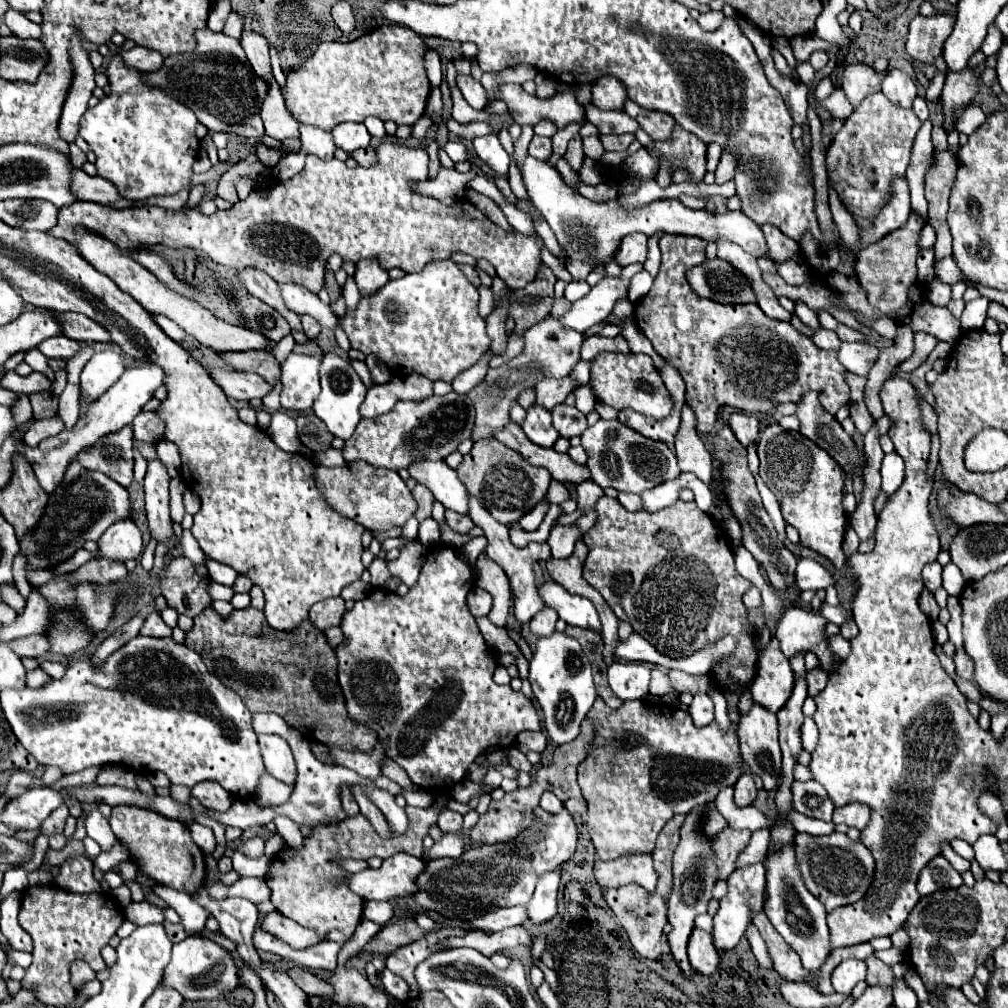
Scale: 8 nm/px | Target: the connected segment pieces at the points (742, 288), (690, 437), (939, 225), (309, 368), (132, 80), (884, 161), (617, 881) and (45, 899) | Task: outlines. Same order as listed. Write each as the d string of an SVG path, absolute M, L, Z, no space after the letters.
M720 258L706 260L686 272L686 280L690 288L708 300L720 302L720 304L756 304L754 290L746 286L746 278L738 274L728 262L722 262Z
M688 402L682 406L682 420L674 440L674 450L681 471L694 472L702 480L714 478L712 456L696 432L696 414Z
M936 152L934 154L934 168L928 172L926 176L926 200L928 200L928 224L936 230L936 244L934 244L934 252L936 252L936 258L942 260L946 256L952 254L952 236L950 236L950 230L948 230L948 224L946 224L946 214L948 214L948 196L950 196L950 190L952 190L952 184L954 184L954 176L956 176L956 160L950 152Z
M290 354L282 364L280 402L286 410L308 410L320 394L320 360L306 354Z
M120 56L110 60L108 80L112 94L90 108L80 122L80 136L96 154L98 176L114 182L118 192L130 200L188 190L200 148L200 140L194 134L194 126L198 124L194 112L162 90L146 86L138 70L122 66Z
M882 92L866 96L846 118L844 128L834 136L826 152L826 172L830 186L836 190L848 212L870 220L880 214L882 206L892 198L894 178L906 178L914 138L920 126L922 122L912 108L894 106Z
M630 854L614 862L596 860L594 876L600 886L622 886L636 882L648 892L654 892L656 888L656 872L650 854Z
M30 886L24 892L20 908L20 926L32 936L33 962L25 970L22 988L32 990L36 998L51 1006L65 1006L73 1002L76 991L70 982L70 962L80 958L90 964L94 972L104 970L106 962L100 950L116 934L124 914L114 898L104 894L74 894L56 886Z

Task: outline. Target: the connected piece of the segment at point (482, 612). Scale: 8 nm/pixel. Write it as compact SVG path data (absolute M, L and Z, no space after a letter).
M474 588L468 594L468 608L476 618L484 618L492 608L492 596L482 588Z

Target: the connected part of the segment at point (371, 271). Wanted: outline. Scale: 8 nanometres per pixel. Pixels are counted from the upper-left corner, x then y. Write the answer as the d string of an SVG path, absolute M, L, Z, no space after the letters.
M362 260L356 264L356 274L354 280L358 284L358 290L362 298L368 298L376 294L386 282L388 282L388 272L378 266L376 260Z

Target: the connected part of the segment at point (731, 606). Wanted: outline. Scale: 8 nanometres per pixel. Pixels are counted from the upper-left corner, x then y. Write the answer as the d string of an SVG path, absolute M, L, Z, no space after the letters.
M602 496L596 504L598 520L584 534L588 556L584 562L584 578L606 598L618 620L632 624L634 632L670 656L688 656L724 634L734 634L739 640L734 654L724 658L711 669L718 688L746 686L755 676L758 653L754 648L756 636L746 630L747 609L742 596L750 582L736 572L734 552L718 522L702 512L696 502L676 502L656 514L628 512L616 498Z

